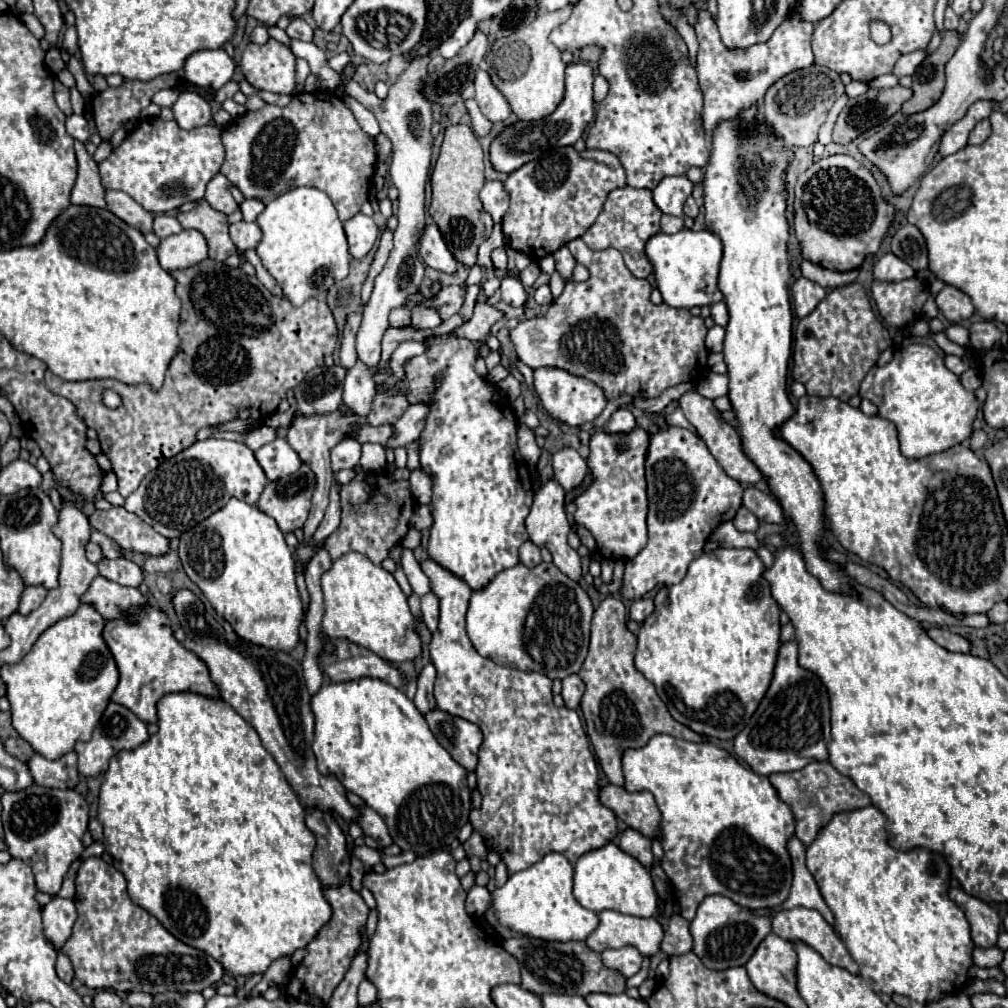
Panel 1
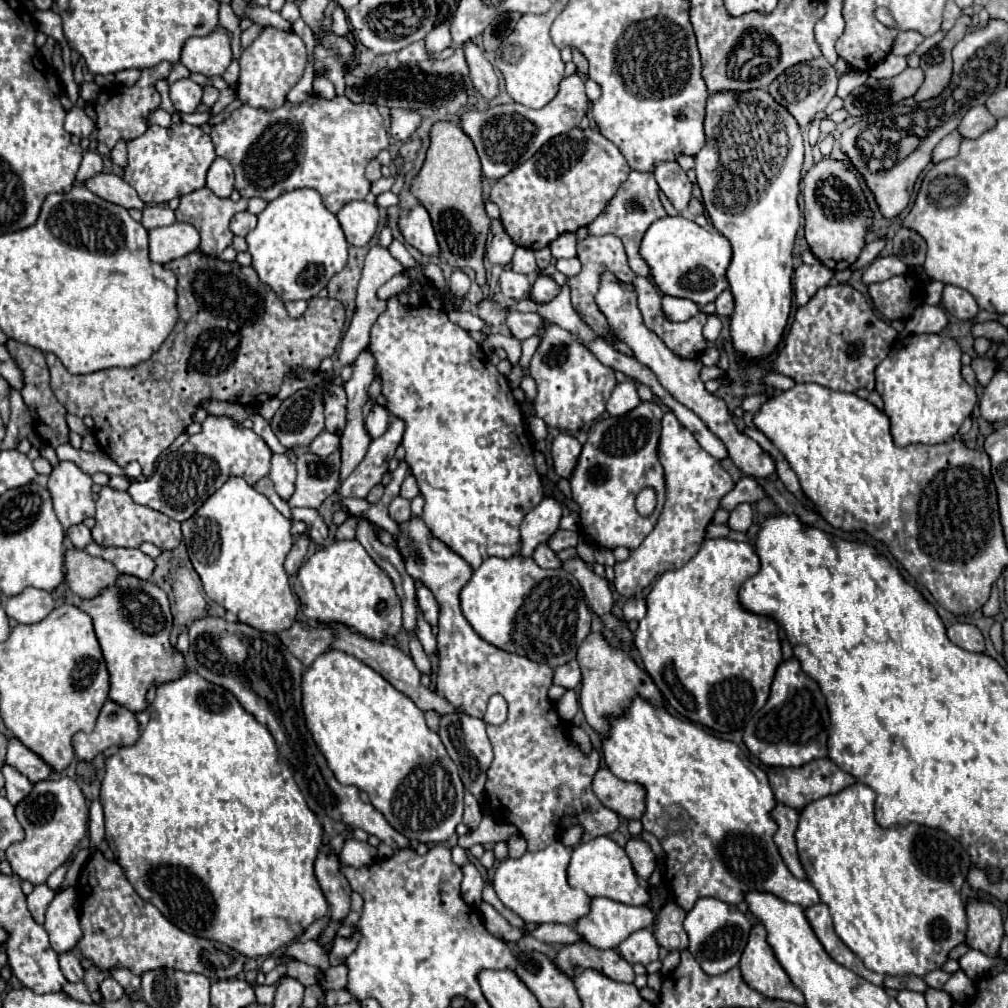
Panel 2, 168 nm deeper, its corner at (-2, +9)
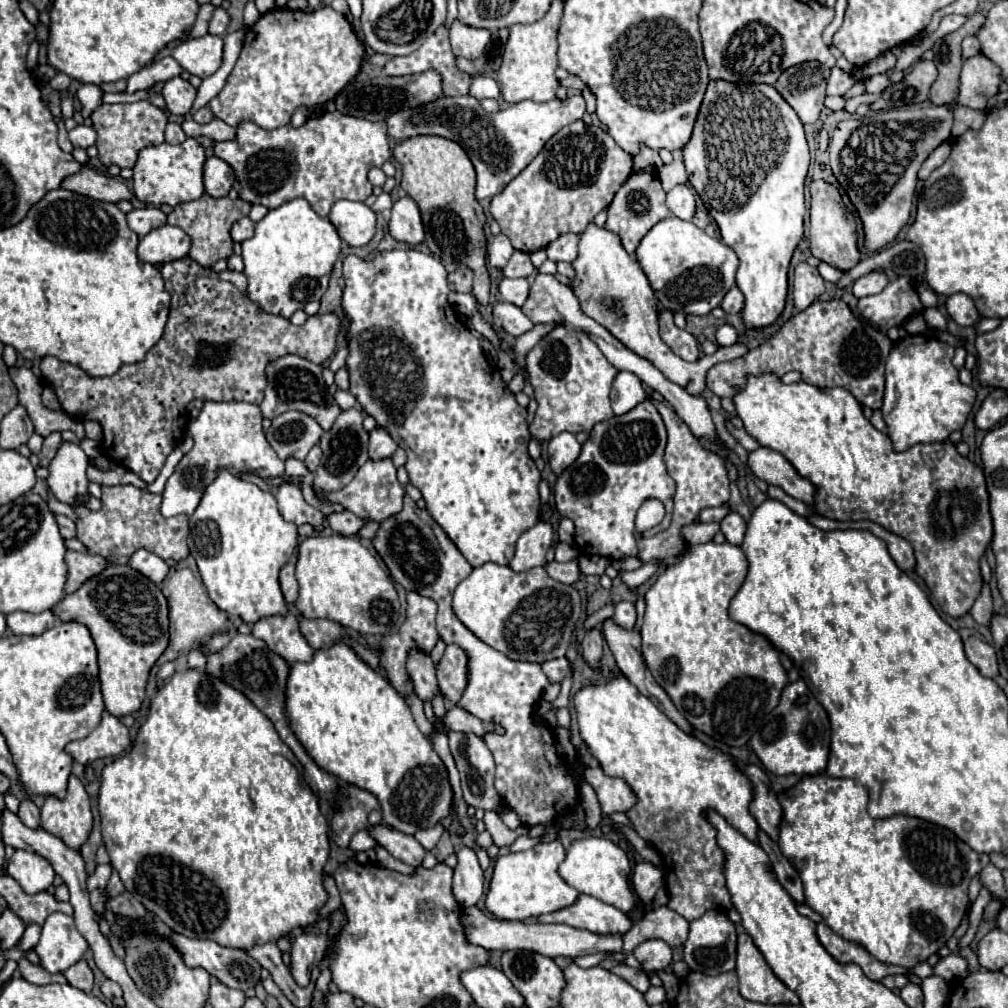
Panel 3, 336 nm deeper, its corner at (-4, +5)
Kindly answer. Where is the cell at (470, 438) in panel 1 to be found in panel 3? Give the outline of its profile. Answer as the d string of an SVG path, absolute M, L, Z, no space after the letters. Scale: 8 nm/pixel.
M407 248L407 250L383 250L377 252L371 260L363 260L359 256L345 256L343 258L343 280L345 280L345 288L343 288L343 298L341 298L341 306L345 310L345 316L349 318L349 328L347 328L347 344L349 344L349 356L345 362L345 368L349 370L349 382L351 388L349 392L357 398L361 410L369 416L373 416L377 420L377 424L387 430L391 434L391 438L407 452L407 472L409 472L409 482L413 486L417 486L427 502L427 512L437 520L437 524L445 530L445 534L455 542L455 546L461 550L461 554L467 558L467 562L471 566L483 566L487 562L495 562L495 564L509 564L513 554L515 554L515 542L517 538L529 530L531 526L537 524L539 520L539 480L541 474L535 466L535 462L529 458L527 454L527 444L531 440L529 428L527 428L527 408L519 406L515 400L515 394L507 388L507 384L503 382L497 366L493 366L479 340L471 334L471 330L465 326L465 322L461 320L461 316L453 310L453 306L447 300L449 294L449 284L447 284L447 270L445 266L433 258L431 254L425 254L421 250L415 248Z

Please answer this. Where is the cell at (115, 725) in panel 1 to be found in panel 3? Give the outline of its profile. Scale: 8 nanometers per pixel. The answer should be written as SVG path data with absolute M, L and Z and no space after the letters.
M105 712L103 722L99 728L95 728L87 738L69 742L65 746L65 752L73 756L73 760L87 764L97 758L117 756L129 748L129 730L123 726L119 718Z

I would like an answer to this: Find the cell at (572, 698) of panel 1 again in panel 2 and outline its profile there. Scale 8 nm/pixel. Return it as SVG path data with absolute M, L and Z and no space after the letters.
M577 660L567 662L565 666L557 666L553 682L563 688L577 688L581 684L581 668L579 668Z

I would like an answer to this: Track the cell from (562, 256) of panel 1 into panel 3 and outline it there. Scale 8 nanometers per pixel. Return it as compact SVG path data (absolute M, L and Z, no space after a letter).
M563 234L559 236L557 240L553 240L545 252L547 252L547 258L553 260L553 262L573 262L575 260L575 254L577 254L577 242L579 242L579 236L577 234Z

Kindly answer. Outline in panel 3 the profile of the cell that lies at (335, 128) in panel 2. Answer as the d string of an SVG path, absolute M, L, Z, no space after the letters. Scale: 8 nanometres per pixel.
M325 112L309 118L301 128L287 124L275 130L263 130L253 122L241 122L237 126L237 140L217 142L213 154L233 168L239 198L251 204L263 204L269 210L289 200L305 198L325 218L341 198L363 202L371 196L373 186L367 180L367 172L373 166L381 168L389 160L391 150L385 122L367 122L339 112Z

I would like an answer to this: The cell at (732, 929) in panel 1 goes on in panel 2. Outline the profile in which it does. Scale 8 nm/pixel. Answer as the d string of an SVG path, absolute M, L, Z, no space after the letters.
M701 898L693 906L693 910L687 912L685 918L685 932L689 934L689 952L707 974L723 974L739 964L751 926L751 920L737 906L727 904L719 898Z

